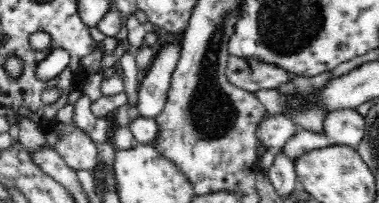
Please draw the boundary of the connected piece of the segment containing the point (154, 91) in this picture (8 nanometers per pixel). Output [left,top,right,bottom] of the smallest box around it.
[137,42,181,118]

